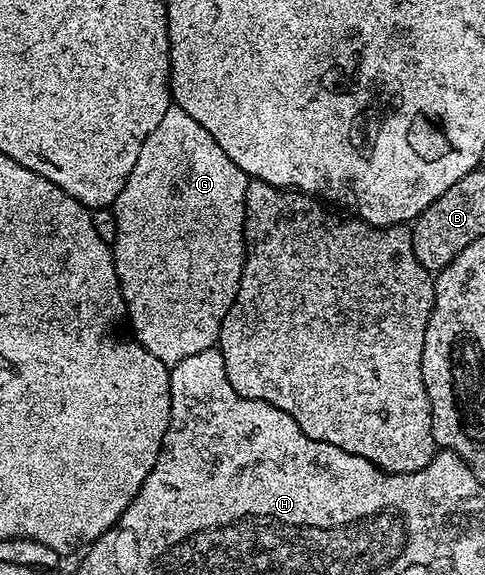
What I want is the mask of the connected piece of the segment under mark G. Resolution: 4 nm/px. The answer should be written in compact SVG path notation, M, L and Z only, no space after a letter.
M171 106L167 114L163 114L163 122L159 122L159 126L155 126L155 130L147 134L143 150L139 150L139 158L135 158L135 170L131 170L119 198L111 205L117 227L111 247L125 303L128 327L133 339L147 350L151 350L151 354L155 354L155 358L159 358L165 364L172 366L183 362L183 358L191 358L191 354L199 354L199 350L214 347L221 339L223 318L227 318L227 310L231 310L235 302L241 271L245 265L245 199L249 182L250 177L246 176L243 170L239 170L239 166L235 166L235 162L227 158L227 154L223 154L219 142L215 142L215 138L211 138L211 134L207 134L207 130L203 130L203 126L199 126L199 122L195 122L195 118L187 114L187 110Z

